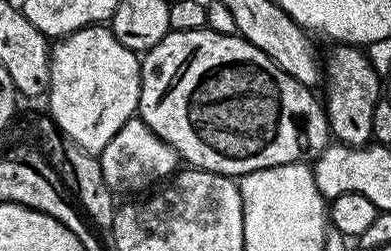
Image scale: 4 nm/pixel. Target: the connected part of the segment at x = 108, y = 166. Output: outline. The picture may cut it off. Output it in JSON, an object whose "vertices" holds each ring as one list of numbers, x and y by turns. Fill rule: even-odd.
{"vertices":[[138,116,130,118,121,128,121,132,117,132,117,136,113,136,109,144,105,144,105,148,97,157,101,172,105,172,105,184,109,184,109,188,116,192,143,189,146,191,151,188,146,186,170,179,181,166,179,153,169,144,165,144,165,140,157,137]]}

